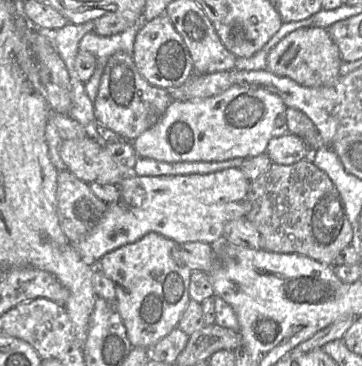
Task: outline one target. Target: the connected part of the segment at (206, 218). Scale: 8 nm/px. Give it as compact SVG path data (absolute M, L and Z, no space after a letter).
M226 168L208 174L128 175L117 185L118 199L108 204L97 225L72 244L90 266L98 266L99 260L108 252L133 243L150 232L159 233L178 244L212 244L223 237L227 222L245 217L250 210L250 183L239 168Z

